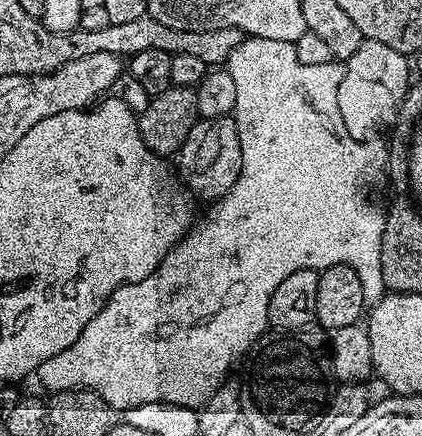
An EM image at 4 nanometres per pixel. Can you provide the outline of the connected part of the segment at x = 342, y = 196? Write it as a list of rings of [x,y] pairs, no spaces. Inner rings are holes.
[[[247,37],[237,45],[237,49],[233,49],[233,53],[227,58],[225,70],[229,73],[229,77],[233,77],[233,85],[237,85],[237,105],[233,112],[233,118],[237,125],[237,137],[241,137],[241,173],[237,177],[233,189],[225,197],[225,203],[235,207],[235,234],[227,227],[226,211],[219,207],[221,205],[212,206],[215,208],[204,219],[202,216],[192,226],[181,242],[164,257],[161,265],[157,265],[157,269],[153,273],[149,273],[149,277],[118,287],[108,297],[107,304],[99,310],[97,317],[93,317],[93,321],[89,321],[89,325],[85,325],[85,329],[81,329],[81,337],[77,337],[77,341],[73,341],[73,345],[69,345],[69,349],[57,353],[57,357],[49,357],[49,361],[45,361],[39,366],[37,379],[40,379],[48,387],[48,392],[80,389],[96,391],[107,404],[116,409],[126,409],[146,403],[168,403],[169,405],[198,408],[206,403],[219,387],[223,386],[235,359],[242,360],[250,352],[251,346],[268,330],[269,297],[273,297],[273,289],[277,289],[277,285],[281,285],[279,273],[289,277],[289,273],[297,273],[299,267],[319,271],[325,267],[344,263],[357,273],[357,277],[363,279],[364,288],[371,289],[371,287],[378,288],[380,286],[379,241],[385,211],[367,196],[367,186],[371,183],[371,159],[367,156],[366,149],[359,144],[362,142],[356,136],[348,133],[345,129],[345,121],[341,121],[337,93],[343,80],[344,64],[332,61],[325,65],[301,65],[301,61],[297,61],[297,49],[293,43]],[[247,247],[267,249],[273,255],[277,267],[247,267],[247,259],[255,259],[255,251],[247,251]]]

